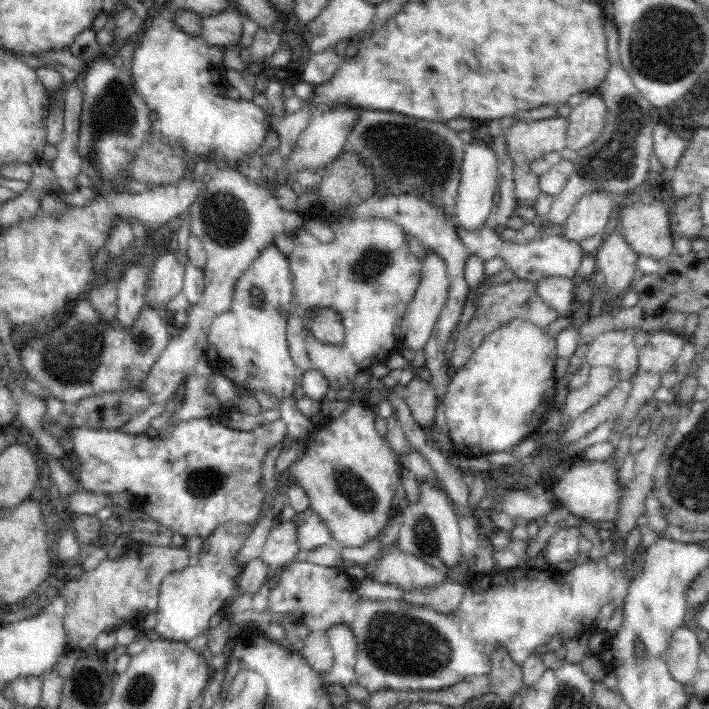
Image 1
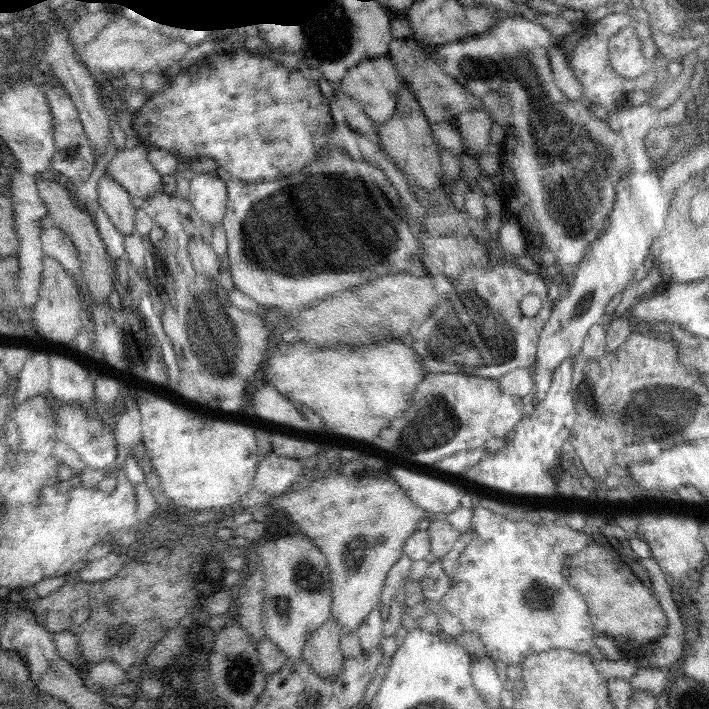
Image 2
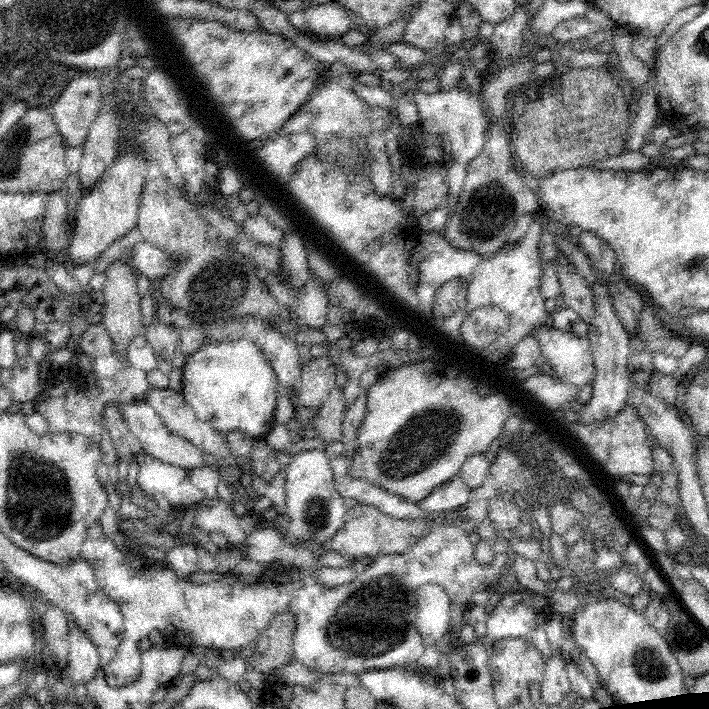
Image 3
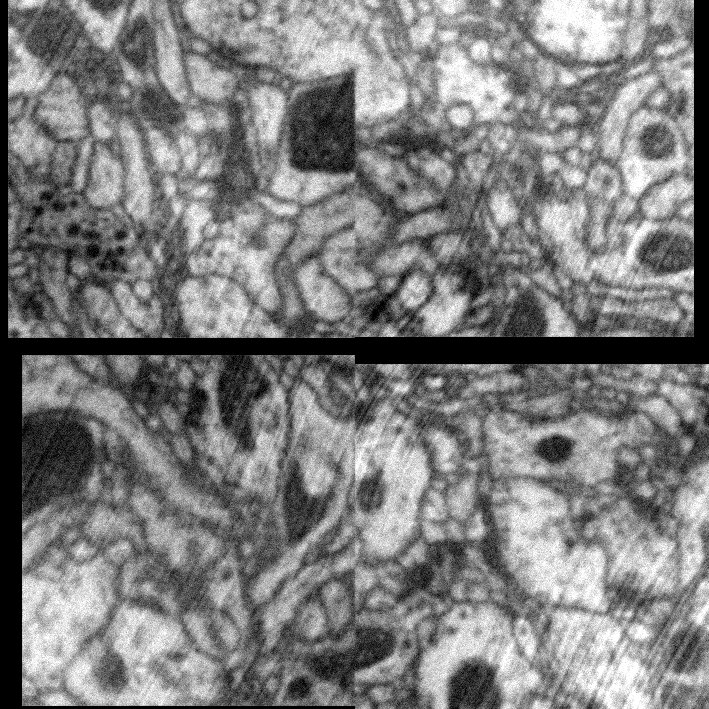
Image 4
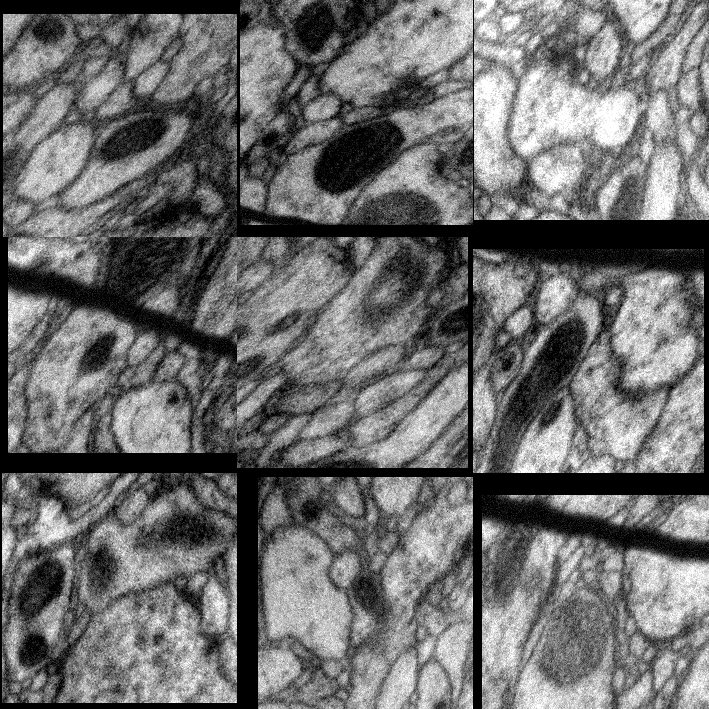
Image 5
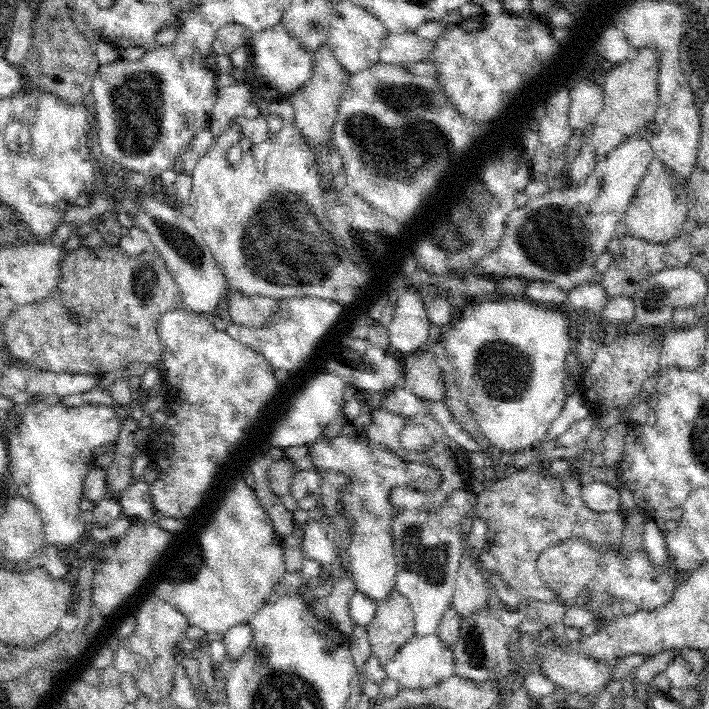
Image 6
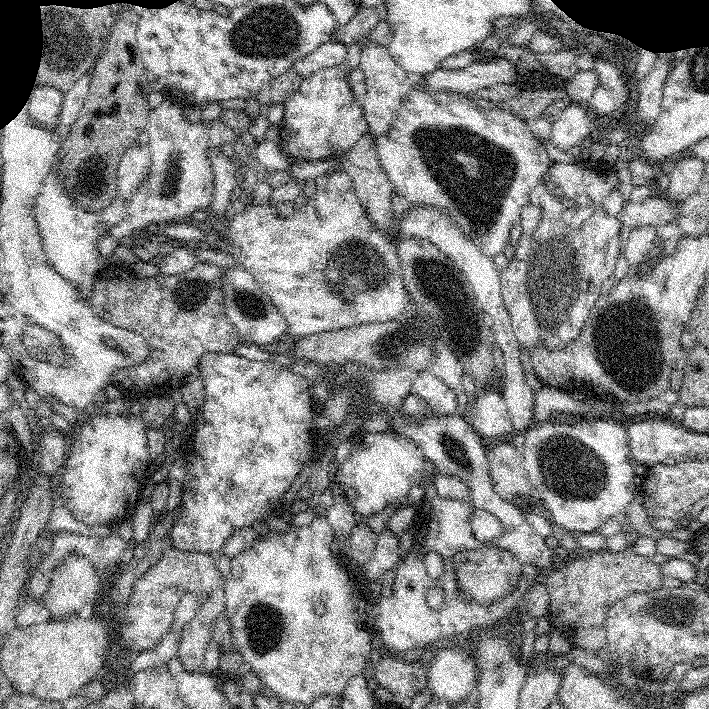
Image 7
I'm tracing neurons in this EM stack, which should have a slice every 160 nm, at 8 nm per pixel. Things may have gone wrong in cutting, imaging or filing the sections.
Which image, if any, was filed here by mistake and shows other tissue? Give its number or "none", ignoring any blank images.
5

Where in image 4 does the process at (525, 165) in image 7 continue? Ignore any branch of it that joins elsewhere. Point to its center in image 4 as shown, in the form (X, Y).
(334, 130)

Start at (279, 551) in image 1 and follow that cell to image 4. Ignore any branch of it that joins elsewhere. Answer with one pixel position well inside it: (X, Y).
(462, 497)

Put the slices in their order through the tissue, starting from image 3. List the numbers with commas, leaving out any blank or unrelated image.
3, 1, 4, 2, 6, 7

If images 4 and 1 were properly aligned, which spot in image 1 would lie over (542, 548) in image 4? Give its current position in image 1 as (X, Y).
(214, 573)

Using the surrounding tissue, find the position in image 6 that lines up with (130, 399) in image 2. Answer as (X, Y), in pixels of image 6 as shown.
(582, 333)

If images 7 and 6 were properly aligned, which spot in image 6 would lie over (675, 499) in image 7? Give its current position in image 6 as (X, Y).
(609, 397)

